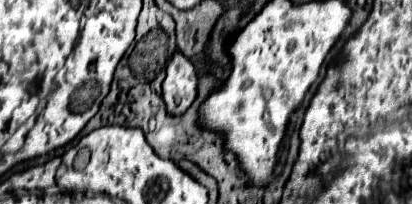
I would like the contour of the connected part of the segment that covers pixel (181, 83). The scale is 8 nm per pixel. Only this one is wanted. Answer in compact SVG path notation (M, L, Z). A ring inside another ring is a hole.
M179 50L167 64L167 76L163 80L163 100L173 116L183 114L195 100L197 72L195 66Z

